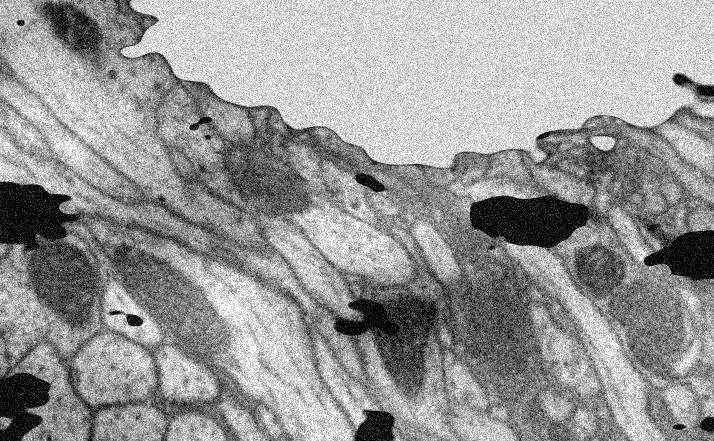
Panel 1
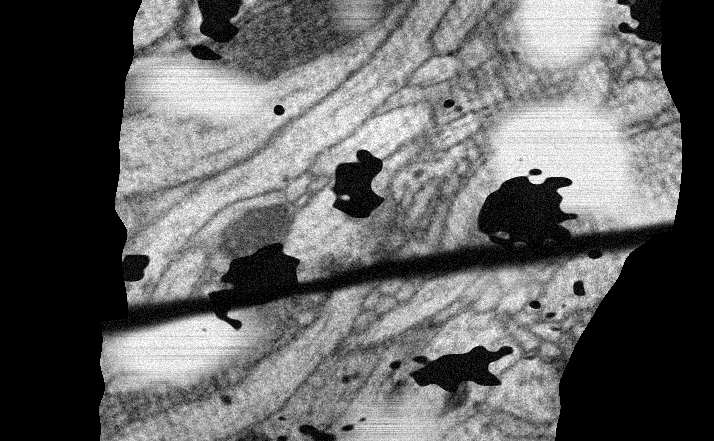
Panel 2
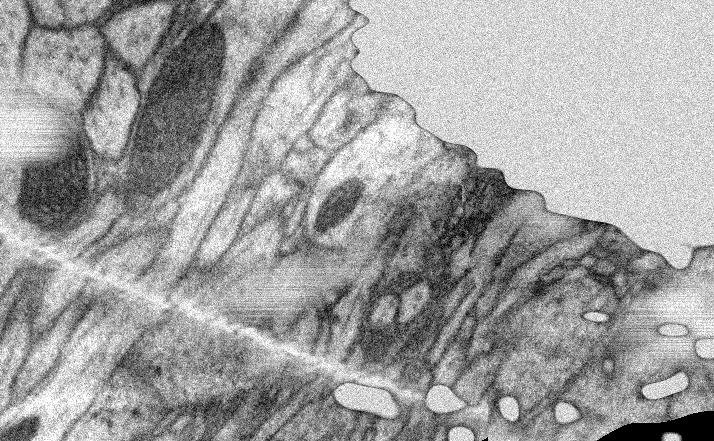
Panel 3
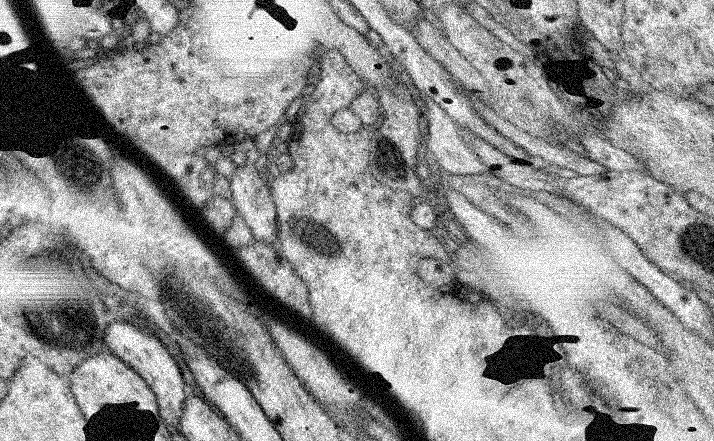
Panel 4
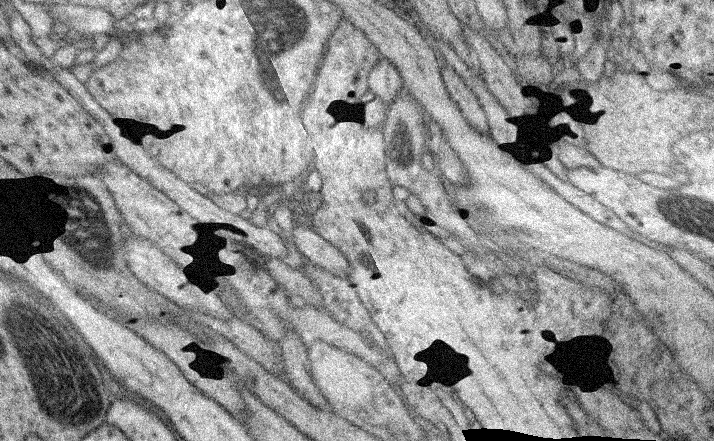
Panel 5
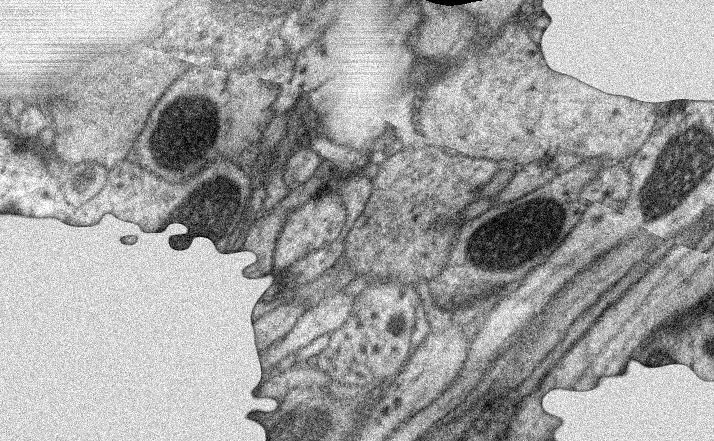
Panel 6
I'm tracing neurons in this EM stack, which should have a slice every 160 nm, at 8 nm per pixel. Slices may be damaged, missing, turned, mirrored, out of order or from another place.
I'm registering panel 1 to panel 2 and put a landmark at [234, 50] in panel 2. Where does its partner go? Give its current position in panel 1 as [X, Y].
[224, 377]

